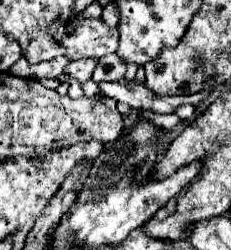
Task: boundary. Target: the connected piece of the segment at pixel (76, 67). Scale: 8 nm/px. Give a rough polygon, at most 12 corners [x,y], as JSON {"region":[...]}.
{"region":[[74,60],[64,68],[78,82],[90,80],[98,60]]}

